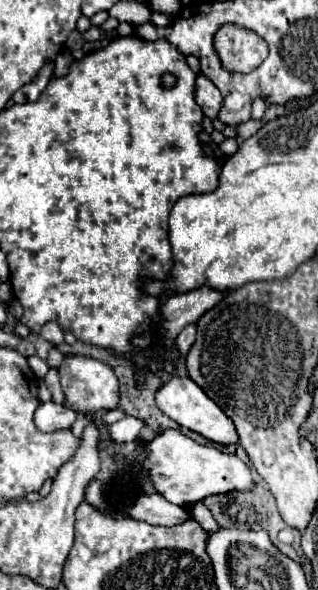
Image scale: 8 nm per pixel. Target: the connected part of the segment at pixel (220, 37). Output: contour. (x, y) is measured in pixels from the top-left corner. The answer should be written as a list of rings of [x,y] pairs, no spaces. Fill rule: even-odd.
[[[224,25],[214,35],[214,47],[228,71],[250,73],[268,57],[268,45],[254,31]]]

